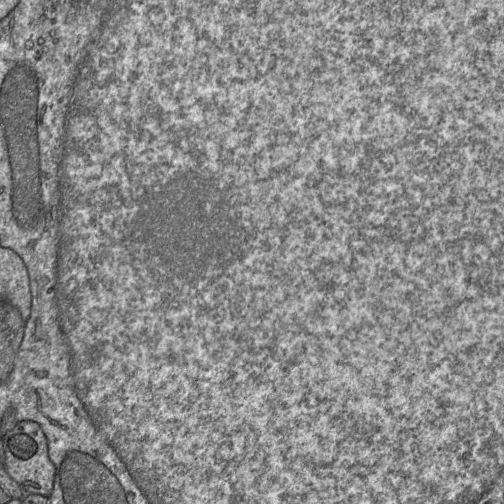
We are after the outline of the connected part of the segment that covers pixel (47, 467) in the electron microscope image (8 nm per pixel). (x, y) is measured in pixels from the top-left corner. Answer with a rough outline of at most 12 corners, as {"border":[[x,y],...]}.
{"border":[[34,421],[1,436],[9,476],[49,498],[55,466]]}

